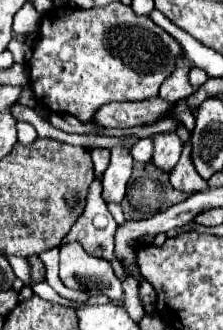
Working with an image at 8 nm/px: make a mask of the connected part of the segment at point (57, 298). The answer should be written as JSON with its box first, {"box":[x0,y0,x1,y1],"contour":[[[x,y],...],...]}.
{"box":[31,282,75,307],"contour":[[[42,282],[39,284],[36,284],[31,287],[33,293],[43,299],[52,301],[54,303],[61,304],[63,306],[67,307],[74,307],[75,304],[71,301],[61,297],[59,294],[57,294],[52,287],[48,285],[47,282]]]}

